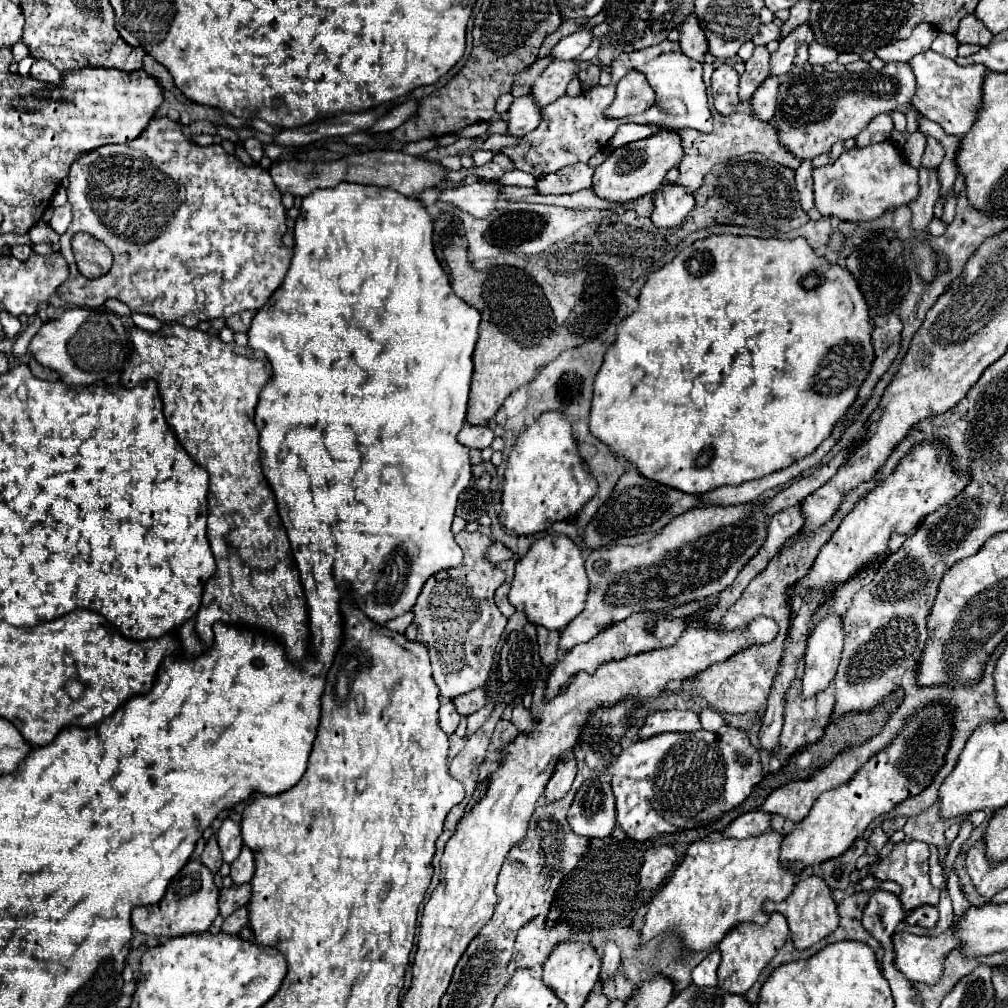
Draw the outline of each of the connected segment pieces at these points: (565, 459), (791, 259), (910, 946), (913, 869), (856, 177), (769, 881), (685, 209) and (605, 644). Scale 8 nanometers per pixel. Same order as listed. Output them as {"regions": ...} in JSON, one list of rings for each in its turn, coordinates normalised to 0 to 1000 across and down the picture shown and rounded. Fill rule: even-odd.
{"regions":[[[[540,409],[508,442],[498,482],[496,518],[512,532],[530,532],[542,528],[550,518],[569,512],[591,486],[591,476],[577,464],[565,419],[556,409]]],[[[720,232],[690,238],[687,244],[671,252],[667,260],[641,276],[633,294],[633,306],[613,321],[611,339],[603,343],[599,359],[589,375],[585,429],[595,438],[599,438],[607,450],[627,458],[639,474],[681,490],[692,492],[720,480],[730,482],[756,474],[806,450],[823,433],[827,421],[835,411],[839,411],[841,403],[849,395],[853,381],[863,369],[867,355],[863,329],[865,317],[861,313],[859,300],[855,298],[855,290],[851,290],[849,278],[841,272],[839,266],[829,262],[825,264],[821,258],[810,254],[798,236],[756,238],[746,234]]],[[[942,919],[931,929],[909,929],[903,925],[889,927],[889,960],[905,974],[929,976],[935,970],[938,948],[952,937],[946,923],[948,921]]],[[[905,833],[905,835],[901,835],[901,837],[899,837],[899,835],[891,835],[879,851],[875,851],[875,853],[871,853],[871,855],[867,855],[867,857],[863,859],[863,867],[865,867],[869,873],[885,873],[885,875],[889,875],[889,877],[895,881],[893,887],[891,887],[891,891],[893,891],[893,895],[895,895],[897,907],[901,907],[901,905],[905,905],[907,901],[917,899],[917,897],[929,899],[931,893],[933,893],[933,883],[925,881],[925,877],[923,877],[921,839],[919,839],[917,835],[909,835],[909,833]]],[[[883,139],[859,145],[859,147],[845,147],[837,151],[825,165],[810,167],[806,175],[808,175],[808,204],[815,214],[831,216],[835,220],[869,218],[877,210],[891,206],[895,202],[903,202],[903,198],[911,194],[911,169],[895,159],[891,147]]],[[[762,821],[758,827],[738,833],[698,831],[685,837],[677,857],[665,867],[643,899],[637,937],[661,923],[671,923],[677,927],[681,946],[688,946],[712,937],[734,915],[760,917],[758,895],[776,895],[790,879],[792,867],[776,859],[772,851],[778,829],[778,825]]],[[[661,183],[649,190],[649,208],[645,218],[653,226],[675,224],[681,212],[688,206],[688,194],[673,183]]],[[[637,607],[637,611],[625,611],[623,615],[619,615],[617,619],[611,619],[609,623],[601,623],[601,627],[595,627],[593,631],[589,631],[589,635],[581,637],[581,639],[573,639],[571,643],[567,643],[565,647],[562,647],[562,651],[558,651],[558,655],[552,659],[552,663],[548,665],[546,669],[546,675],[544,675],[544,681],[542,681],[542,687],[540,687],[540,692],[546,694],[548,690],[552,690],[558,681],[573,667],[581,665],[581,667],[589,667],[595,659],[599,657],[605,657],[605,655],[615,655],[623,649],[633,649],[633,647],[641,647],[641,645],[649,645],[649,643],[659,643],[659,641],[665,641],[673,635],[673,631],[679,627],[679,617],[677,615],[665,615],[665,613],[657,613],[657,609],[645,609],[645,607]],[[643,617],[651,617],[651,623],[649,627],[643,627],[641,625],[641,619]]]]}

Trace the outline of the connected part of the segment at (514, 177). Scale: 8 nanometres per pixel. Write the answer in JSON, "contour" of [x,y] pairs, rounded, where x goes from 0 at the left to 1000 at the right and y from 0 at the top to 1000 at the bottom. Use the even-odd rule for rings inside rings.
{"contour":[[[508,169],[502,175],[494,177],[492,181],[500,183],[500,185],[504,185],[504,183],[506,185],[530,185],[532,183],[532,177],[526,175],[526,173],[522,173],[522,171],[518,171],[518,169]]]}

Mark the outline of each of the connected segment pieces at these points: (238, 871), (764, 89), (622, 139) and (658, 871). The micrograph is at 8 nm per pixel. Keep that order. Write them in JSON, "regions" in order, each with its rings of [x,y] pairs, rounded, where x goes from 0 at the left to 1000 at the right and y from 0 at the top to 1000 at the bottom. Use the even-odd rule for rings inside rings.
{"regions":[[[[240,841],[238,849],[232,853],[232,857],[228,859],[228,871],[232,873],[232,877],[244,877],[250,873],[252,869],[252,845],[248,845],[248,841]]],[[[766,75],[756,81],[756,85],[744,97],[744,107],[746,107],[744,113],[746,115],[750,115],[752,119],[764,119],[764,115],[768,115],[772,85],[774,85],[774,79],[766,77]]],[[[617,123],[613,127],[613,131],[609,133],[609,137],[605,139],[605,147],[615,147],[619,143],[645,137],[655,129],[659,129],[659,127],[653,123]]],[[[663,838],[649,839],[639,845],[639,857],[633,865],[635,879],[641,883],[653,881],[667,865],[669,853],[671,853],[671,845]]]]}

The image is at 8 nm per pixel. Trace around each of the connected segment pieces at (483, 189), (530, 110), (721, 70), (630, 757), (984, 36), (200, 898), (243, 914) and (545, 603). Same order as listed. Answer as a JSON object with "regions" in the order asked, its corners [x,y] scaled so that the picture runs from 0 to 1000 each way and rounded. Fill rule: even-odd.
{"regions":[[[[484,181],[484,183],[466,183],[466,185],[454,185],[450,188],[437,190],[435,198],[448,202],[472,216],[480,216],[490,208],[492,194],[496,190],[496,183]]],[[[526,93],[520,97],[512,97],[506,103],[502,123],[504,123],[502,135],[510,135],[510,137],[518,137],[530,127],[534,127],[536,107],[530,103],[530,99],[526,99]]],[[[722,62],[714,63],[706,73],[706,95],[708,95],[708,107],[716,115],[724,115],[734,101],[732,99],[732,73]]],[[[716,720],[710,726],[671,726],[647,730],[617,744],[607,758],[607,786],[611,792],[611,815],[625,833],[643,835],[657,827],[669,827],[700,819],[718,806],[738,796],[756,774],[754,742],[738,724]],[[732,748],[744,752],[744,760],[730,756]]],[[[964,14],[958,16],[952,24],[952,30],[948,34],[950,44],[970,44],[970,46],[978,46],[984,40],[984,34],[974,30],[974,24],[970,22],[970,18],[966,18]]],[[[188,853],[169,875],[163,891],[151,899],[137,899],[131,903],[131,919],[141,925],[167,933],[183,927],[200,927],[208,921],[216,909],[216,881],[204,859],[196,853]]],[[[240,899],[240,901],[236,901],[234,905],[230,905],[230,907],[222,913],[220,925],[222,925],[222,927],[236,927],[236,925],[244,919],[244,915],[246,915],[246,901]]],[[[542,530],[534,534],[512,560],[512,569],[506,579],[506,599],[520,607],[522,613],[544,625],[558,625],[579,603],[583,591],[583,571],[575,544],[560,530]]]]}

